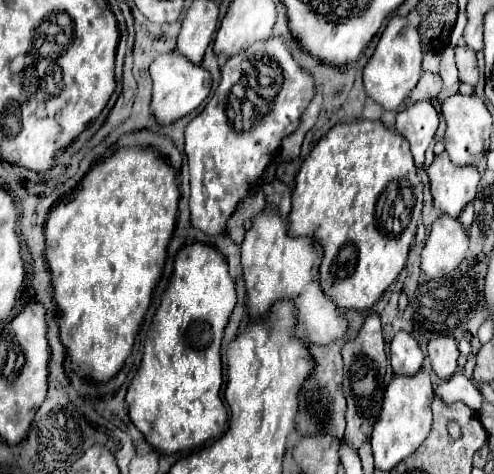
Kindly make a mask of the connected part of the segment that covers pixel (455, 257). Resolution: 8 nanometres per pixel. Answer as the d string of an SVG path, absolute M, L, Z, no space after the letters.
M442 215L432 223L430 235L422 249L422 271L428 279L452 273L466 255L468 233L454 217Z

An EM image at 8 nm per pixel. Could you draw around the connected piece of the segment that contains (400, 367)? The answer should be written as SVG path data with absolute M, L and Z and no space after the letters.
M398 331L390 343L390 363L396 375L414 375L424 361L424 353L418 341L406 333Z

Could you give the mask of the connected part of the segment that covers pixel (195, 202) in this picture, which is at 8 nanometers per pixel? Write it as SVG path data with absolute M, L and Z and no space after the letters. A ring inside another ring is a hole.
M282 37L258 41L224 63L222 81L214 97L186 127L194 227L208 235L222 235L226 231L226 221L238 201L254 189L282 139L296 131L300 115L312 101L312 95L314 77L300 67ZM206 157L212 159L212 169L206 169Z

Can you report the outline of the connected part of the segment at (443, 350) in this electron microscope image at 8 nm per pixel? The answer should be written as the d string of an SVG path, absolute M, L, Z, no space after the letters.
M434 337L428 343L428 357L432 361L432 369L440 379L454 375L458 367L458 355L458 343L452 337Z

